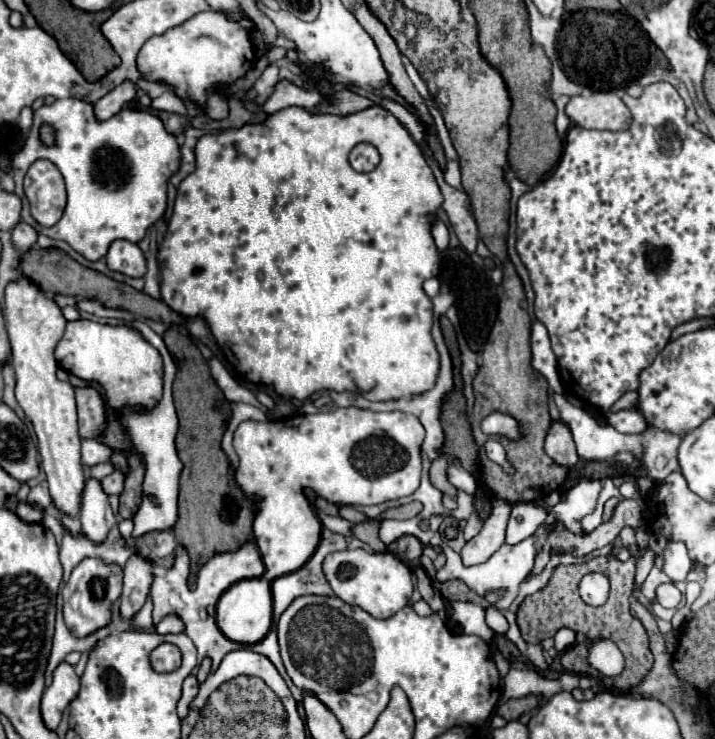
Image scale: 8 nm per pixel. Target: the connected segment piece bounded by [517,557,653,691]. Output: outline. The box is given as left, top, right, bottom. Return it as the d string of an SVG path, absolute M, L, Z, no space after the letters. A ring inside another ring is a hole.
M593 557L587 563L581 563L581 567L567 567L561 565L549 579L549 583L539 589L537 593L525 597L517 611L517 621L523 633L523 639L527 643L541 643L547 637L553 637L559 629L569 627L573 631L585 633L589 639L611 639L615 645L619 645L623 657L625 657L625 669L619 677L615 679L603 679L607 687L617 689L617 691L629 691L631 687L639 685L639 681L649 673L653 665L653 655L649 649L649 637L643 625L631 617L629 613L629 601L633 595L633 579L637 571L637 557L631 557L629 561L607 561L607 557ZM593 571L605 571L609 573L611 581L611 593L605 603L605 607L591 607L579 597L579 581L583 575L593 573Z

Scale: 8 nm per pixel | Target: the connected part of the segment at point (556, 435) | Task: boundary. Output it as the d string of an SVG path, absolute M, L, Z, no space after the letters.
M551 421L551 427L549 427L547 439L545 439L545 451L555 463L575 467L579 457L575 453L573 439L567 439L567 423Z

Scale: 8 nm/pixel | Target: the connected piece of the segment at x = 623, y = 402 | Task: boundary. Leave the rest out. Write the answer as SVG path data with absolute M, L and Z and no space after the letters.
M635 391L626 392L611 408L612 412L620 410L636 409L638 394Z

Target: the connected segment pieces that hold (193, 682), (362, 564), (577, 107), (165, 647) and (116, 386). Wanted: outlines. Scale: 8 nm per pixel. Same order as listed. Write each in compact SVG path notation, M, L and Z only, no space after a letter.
M189 675L189 677L185 679L185 683L183 683L183 697L181 697L181 701L179 701L179 715L181 715L181 719L187 715L187 707L189 707L189 703L195 699L197 691L199 691L197 677L195 677L195 675Z
M345 549L329 553L323 561L323 573L333 593L349 605L357 605L377 619L389 619L403 609L413 595L411 569L393 553L367 553L363 549Z
M613 91L571 97L565 111L575 125L585 129L623 131L631 125L631 113L627 105Z
M164 643L151 651L149 661L157 673L173 673L175 669L179 669L181 653L179 653L179 649L175 649L175 645Z
M89 319L67 323L63 339L55 347L55 361L67 373L83 381L95 381L103 389L105 405L121 413L127 405L155 405L163 393L163 359L159 351L127 325L107 325Z

